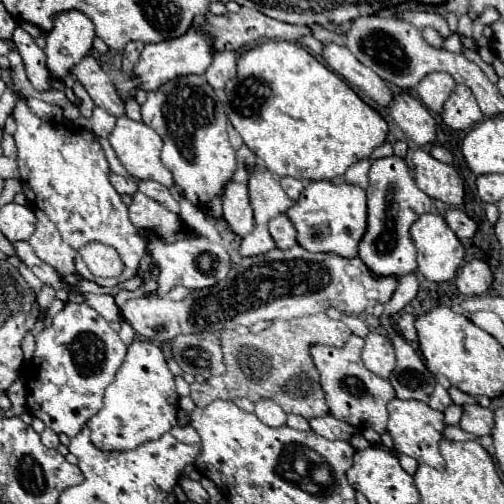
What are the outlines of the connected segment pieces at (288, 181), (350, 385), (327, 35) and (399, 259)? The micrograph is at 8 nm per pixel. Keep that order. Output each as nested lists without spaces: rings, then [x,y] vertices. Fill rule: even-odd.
[[[281,177],[281,187],[283,187],[283,191],[289,195],[289,199],[297,199],[299,197],[299,193],[303,191],[303,181],[301,179],[295,179],[295,177]]]
[[[351,335],[349,341],[341,349],[315,343],[315,345],[311,345],[309,353],[319,371],[319,381],[321,381],[325,399],[327,399],[329,413],[335,419],[345,421],[357,429],[371,427],[377,433],[385,433],[385,427],[387,427],[387,409],[385,407],[395,397],[395,391],[387,379],[373,375],[361,363],[361,347],[363,347],[363,339],[357,335]]]
[[[311,25],[309,29],[311,29],[313,37],[315,37],[315,39],[319,39],[321,43],[323,43],[323,41],[333,41],[333,43],[339,43],[339,45],[343,45],[343,43],[345,43],[345,39],[343,39],[343,37],[339,37],[337,33],[327,31],[327,29],[325,29],[325,27],[321,27],[321,25]]]
[[[391,155],[383,159],[375,159],[369,171],[369,187],[367,187],[367,233],[359,243],[359,257],[375,275],[395,275],[401,277],[417,269],[415,247],[409,235],[411,225],[433,207],[433,199],[425,195],[409,175],[405,159]]]

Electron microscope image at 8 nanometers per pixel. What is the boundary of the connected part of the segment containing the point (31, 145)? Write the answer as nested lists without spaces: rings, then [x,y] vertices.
[[[23,99],[17,101],[13,119],[17,123],[13,137],[17,143],[19,179],[23,187],[31,191],[33,203],[49,215],[63,241],[67,241],[75,251],[79,251],[83,243],[107,243],[119,253],[125,265],[121,277],[133,277],[139,269],[141,257],[145,255],[145,241],[129,221],[127,205],[121,201],[121,195],[109,183],[109,163],[97,137],[83,129],[71,131],[69,135],[57,131],[53,123],[37,117]]]

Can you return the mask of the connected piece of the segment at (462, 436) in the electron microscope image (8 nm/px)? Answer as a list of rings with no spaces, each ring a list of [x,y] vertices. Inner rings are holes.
[[[457,425],[445,427],[445,429],[443,429],[443,437],[445,437],[445,439],[451,439],[451,441],[469,441],[469,439],[475,439],[473,435],[461,431]]]

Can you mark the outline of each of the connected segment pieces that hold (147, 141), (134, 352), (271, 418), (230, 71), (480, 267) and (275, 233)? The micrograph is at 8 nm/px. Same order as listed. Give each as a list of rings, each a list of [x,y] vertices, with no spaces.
[[[121,115],[117,119],[117,125],[115,125],[113,133],[109,135],[109,141],[111,141],[111,147],[117,153],[117,159],[123,163],[123,167],[133,177],[137,177],[137,179],[153,179],[153,181],[159,181],[165,187],[173,185],[173,175],[171,175],[171,171],[161,161],[163,139],[157,135],[155,129],[151,129],[143,121],[133,121],[127,115]]]
[[[133,339],[123,365],[115,373],[115,381],[105,389],[103,409],[87,423],[91,441],[103,451],[125,451],[145,443],[145,439],[157,439],[175,425],[177,399],[173,373],[167,369],[161,349],[151,341]]]
[[[261,399],[255,403],[255,415],[269,427],[281,427],[285,425],[285,419],[287,419],[285,411],[277,403],[267,399]]]
[[[217,51],[211,67],[205,73],[207,83],[215,89],[223,89],[225,83],[229,79],[233,79],[233,75],[235,75],[235,61],[237,61],[237,57],[233,51]]]
[[[483,259],[465,263],[457,273],[455,284],[465,295],[483,295],[493,283],[493,271]]]
[[[277,215],[275,219],[269,221],[269,233],[275,241],[275,247],[279,247],[279,249],[291,249],[297,243],[295,229],[285,215]]]

